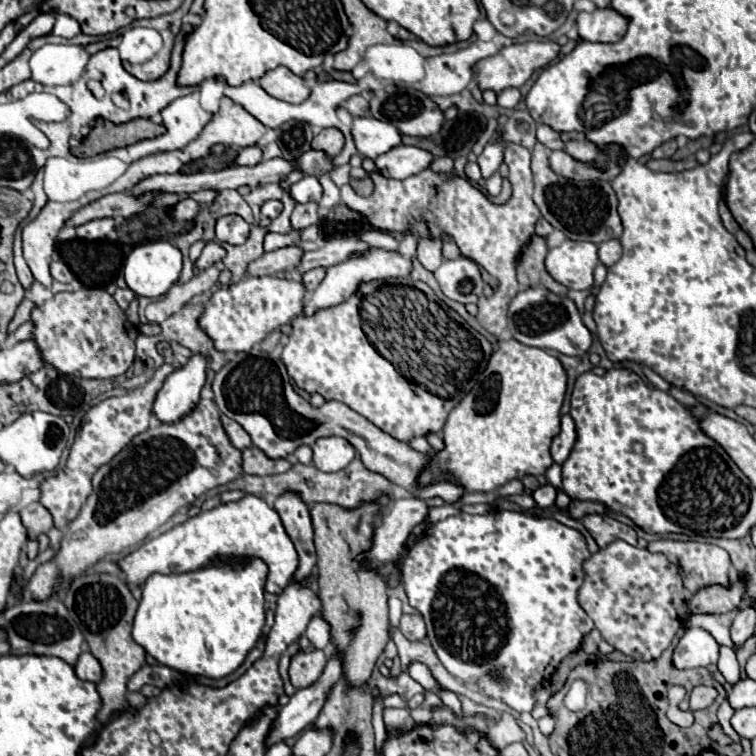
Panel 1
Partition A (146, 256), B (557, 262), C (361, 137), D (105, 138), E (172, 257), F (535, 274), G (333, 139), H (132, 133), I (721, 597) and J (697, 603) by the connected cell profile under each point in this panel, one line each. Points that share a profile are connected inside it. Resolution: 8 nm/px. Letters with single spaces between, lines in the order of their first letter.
A E
B
C
D H
F
G
I J

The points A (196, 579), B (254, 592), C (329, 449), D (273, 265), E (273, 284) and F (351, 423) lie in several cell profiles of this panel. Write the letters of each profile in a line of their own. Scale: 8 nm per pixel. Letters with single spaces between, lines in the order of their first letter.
A B
C
D
E
F

